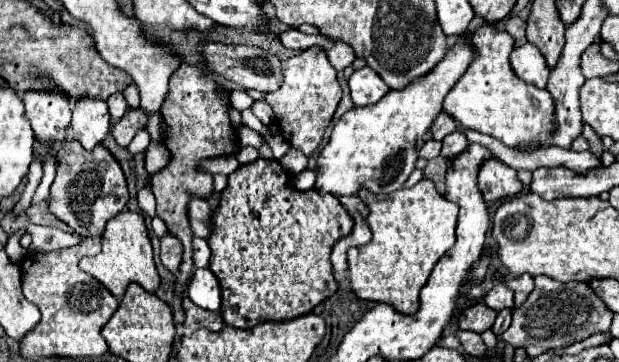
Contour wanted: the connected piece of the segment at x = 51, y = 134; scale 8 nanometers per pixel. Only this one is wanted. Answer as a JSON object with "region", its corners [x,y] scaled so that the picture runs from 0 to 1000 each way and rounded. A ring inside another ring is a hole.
{"region":[[[40,251],[34,273],[63,390],[86,401],[105,384],[105,356],[115,340],[115,279],[105,251]]]}

